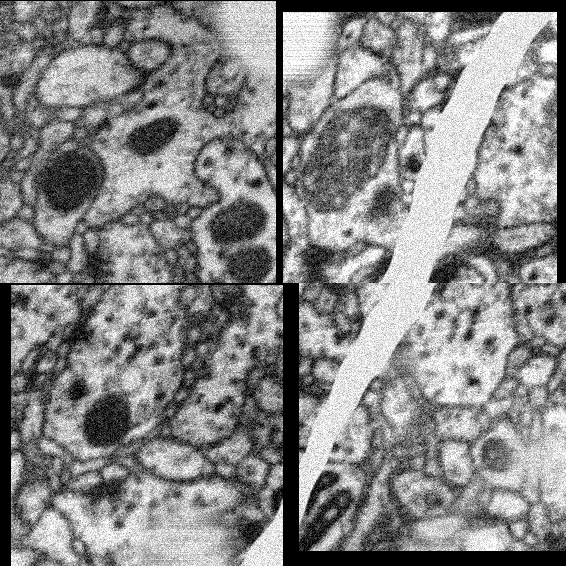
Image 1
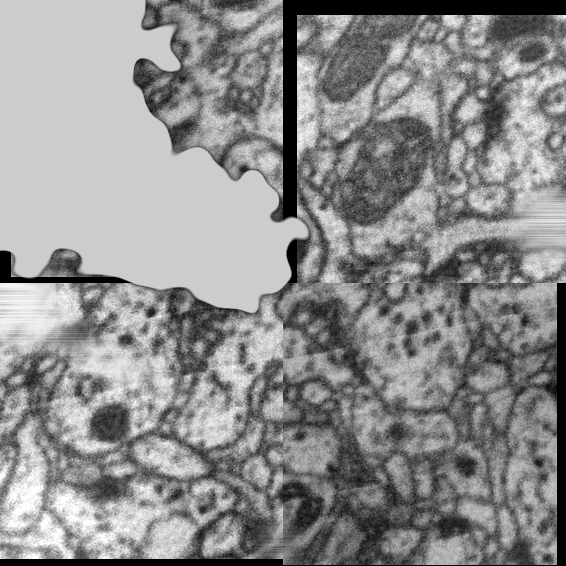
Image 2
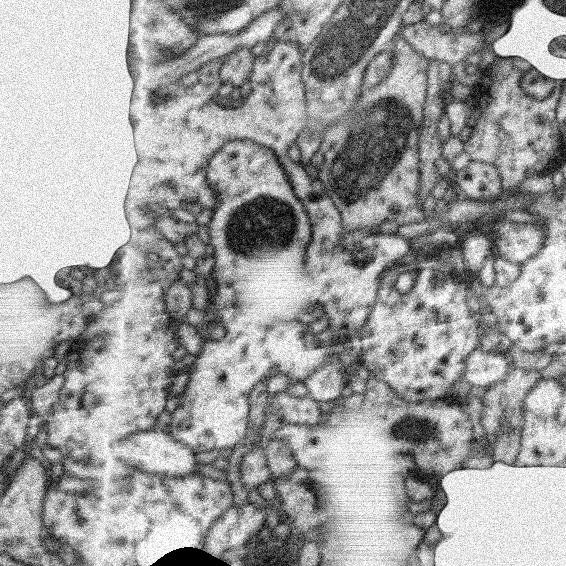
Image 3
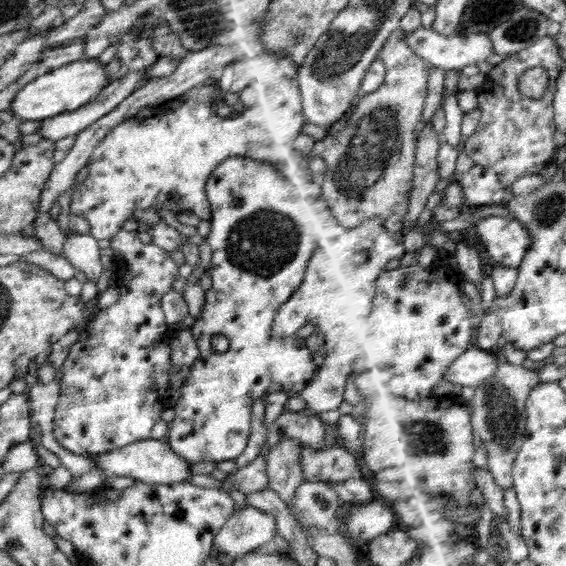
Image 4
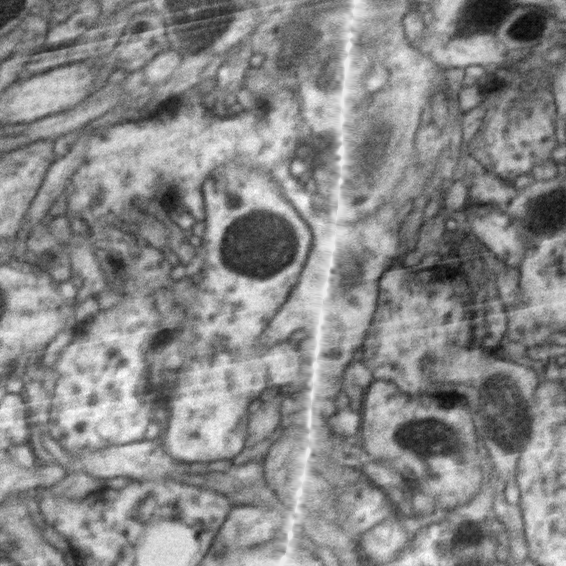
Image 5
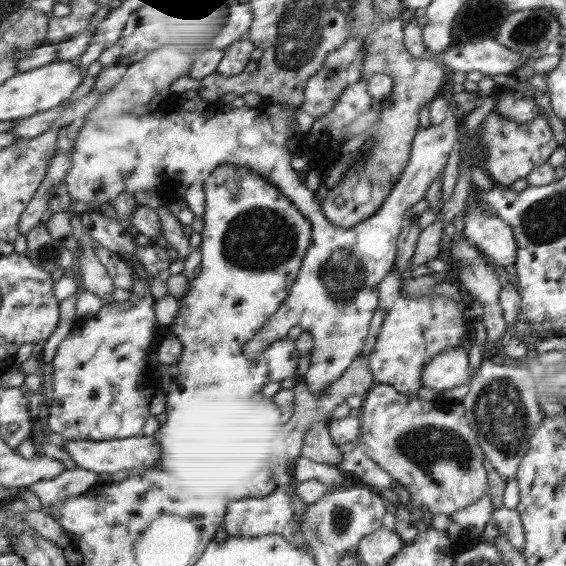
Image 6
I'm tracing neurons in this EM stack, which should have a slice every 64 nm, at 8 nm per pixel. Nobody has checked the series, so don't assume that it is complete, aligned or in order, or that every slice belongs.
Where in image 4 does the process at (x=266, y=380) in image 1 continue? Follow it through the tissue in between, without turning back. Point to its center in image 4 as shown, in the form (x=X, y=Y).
(x=309, y=430)

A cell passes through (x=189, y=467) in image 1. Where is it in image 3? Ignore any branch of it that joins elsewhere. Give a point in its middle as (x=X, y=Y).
(x=156, y=451)

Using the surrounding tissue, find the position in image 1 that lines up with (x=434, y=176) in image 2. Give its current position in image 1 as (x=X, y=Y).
(x=392, y=163)

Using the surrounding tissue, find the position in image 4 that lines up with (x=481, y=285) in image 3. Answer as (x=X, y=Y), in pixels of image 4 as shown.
(x=479, y=287)

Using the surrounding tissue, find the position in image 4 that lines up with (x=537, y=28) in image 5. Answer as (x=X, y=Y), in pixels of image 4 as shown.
(x=534, y=29)

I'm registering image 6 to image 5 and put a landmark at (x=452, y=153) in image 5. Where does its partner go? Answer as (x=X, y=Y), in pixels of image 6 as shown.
(x=451, y=159)

